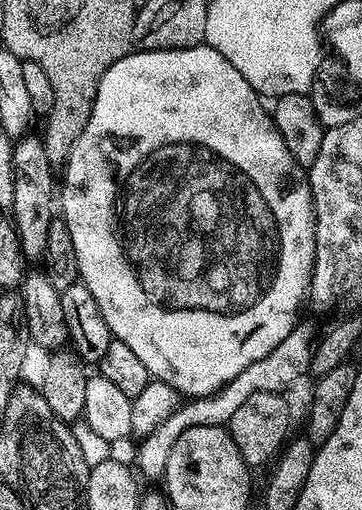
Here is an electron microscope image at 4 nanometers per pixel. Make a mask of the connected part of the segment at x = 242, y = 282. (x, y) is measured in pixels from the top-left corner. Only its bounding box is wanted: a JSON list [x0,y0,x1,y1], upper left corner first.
[61,44,315,400]

